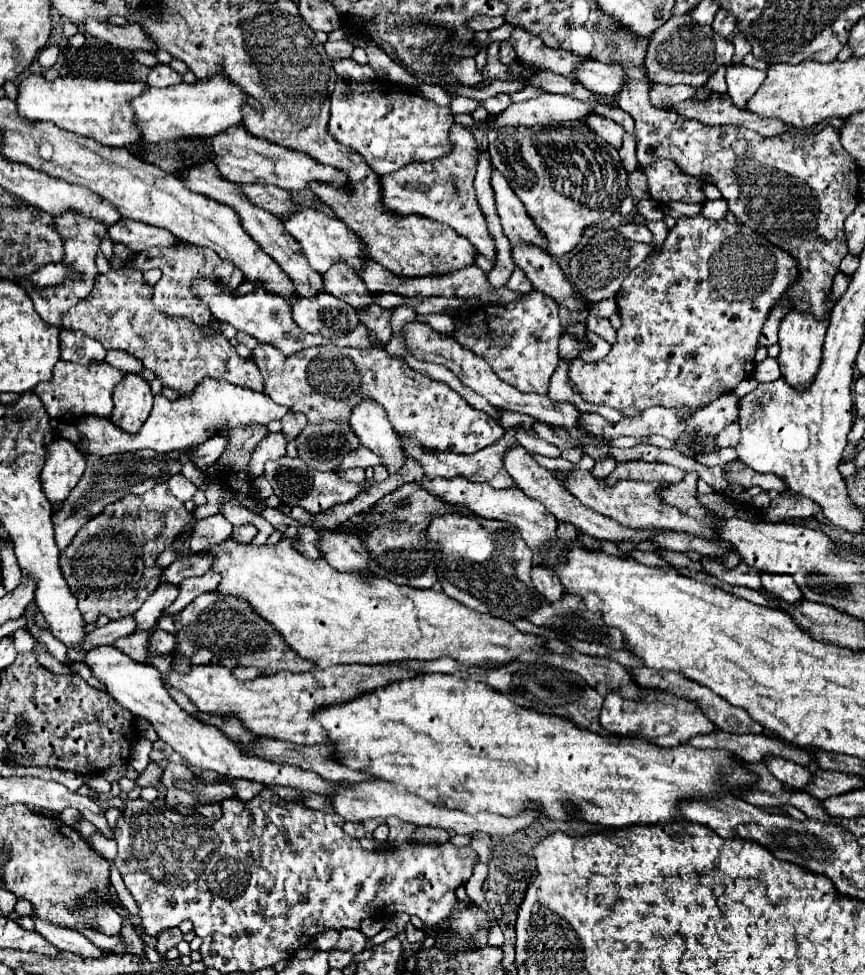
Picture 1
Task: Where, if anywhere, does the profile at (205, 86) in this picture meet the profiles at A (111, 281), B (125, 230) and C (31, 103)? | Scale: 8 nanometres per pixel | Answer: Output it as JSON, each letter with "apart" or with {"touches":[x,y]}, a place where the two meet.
{"A":"apart","B":"apart","C":{"touches":[134,112]}}

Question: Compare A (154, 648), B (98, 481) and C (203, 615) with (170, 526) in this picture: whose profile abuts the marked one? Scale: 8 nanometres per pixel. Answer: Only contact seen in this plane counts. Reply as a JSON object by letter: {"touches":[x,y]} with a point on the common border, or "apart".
{"A":"apart","B":{"touches":[108,505]},"C":"apart"}

